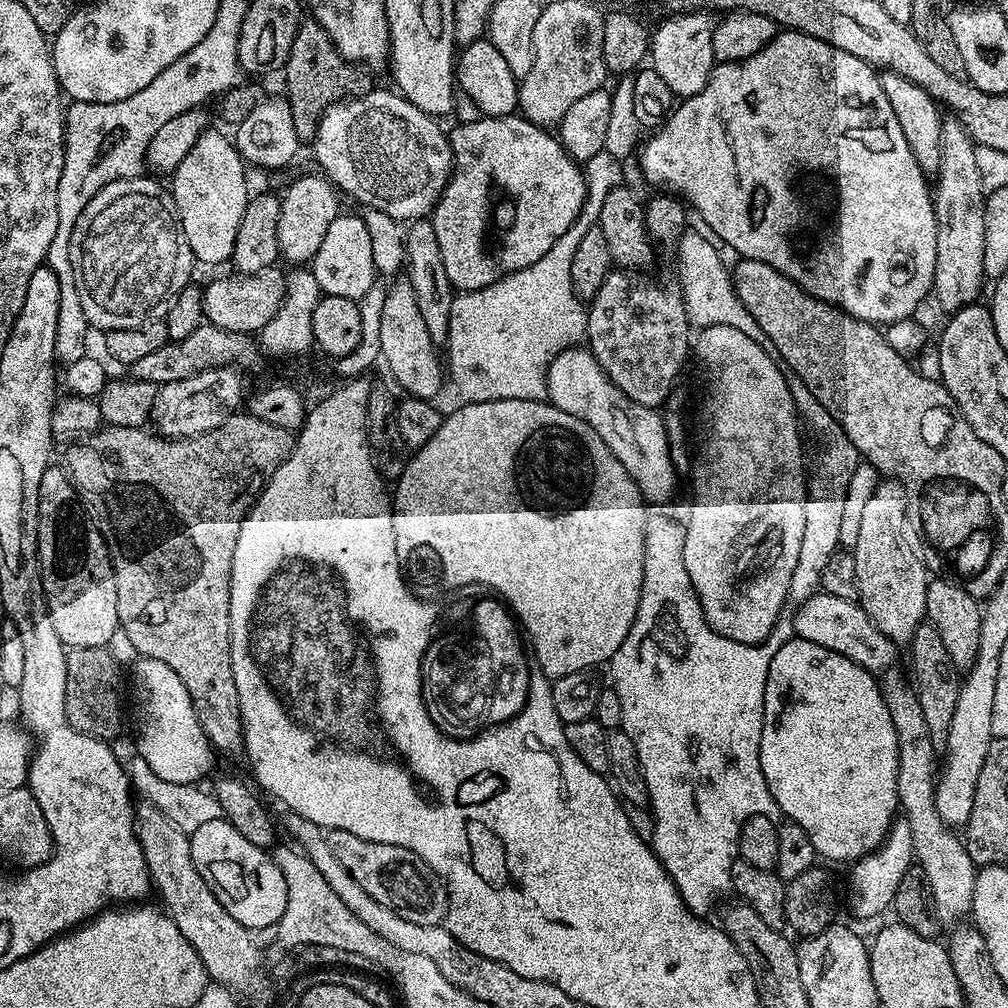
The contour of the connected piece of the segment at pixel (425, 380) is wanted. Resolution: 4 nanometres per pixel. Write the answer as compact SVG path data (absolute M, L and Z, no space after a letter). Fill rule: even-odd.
M406 278L395 279L387 287L380 318L380 346L383 363L386 362L393 378L406 390L407 395L423 400L436 398L442 386L444 366L441 357L439 360L436 354L436 343L426 329L416 295Z

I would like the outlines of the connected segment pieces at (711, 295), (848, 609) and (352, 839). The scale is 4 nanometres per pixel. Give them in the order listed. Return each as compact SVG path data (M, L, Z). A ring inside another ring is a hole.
M687 231L677 243L678 250L678 283L684 296L687 318L691 327L701 329L714 325L733 326L744 334L755 335L756 323L738 298L731 271L726 266L721 251L711 246L705 238L696 232ZM728 300L728 304L724 304ZM708 312L732 312L728 320L708 320Z
M817 591L807 600L799 609L800 612L794 616L794 632L799 639L809 640L818 646L826 646L826 650L834 650L846 658L850 658L856 664L862 665L867 672L873 674L884 674L889 671L888 668L896 660L897 645L891 636L883 632L877 624L866 614L866 610L861 608L855 599L847 600L846 598L835 597L826 591Z
M329 828L326 835L334 858L346 866L354 882L358 882L358 886L362 886L374 902L406 918L406 922L418 922L418 926L440 924L445 919L448 893L443 883L432 885L430 869L422 858L418 858L418 854L402 846L358 838L358 834L350 834L350 830Z

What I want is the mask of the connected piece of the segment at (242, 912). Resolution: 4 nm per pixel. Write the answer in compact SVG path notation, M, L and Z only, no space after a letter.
M228 820L205 822L190 834L192 857L198 874L222 902L224 909L249 930L279 925L286 910L286 878L265 849L246 842Z

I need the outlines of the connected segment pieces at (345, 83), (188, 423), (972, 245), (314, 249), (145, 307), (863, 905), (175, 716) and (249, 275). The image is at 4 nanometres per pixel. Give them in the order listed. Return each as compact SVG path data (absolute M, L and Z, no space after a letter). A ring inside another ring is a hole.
M311 18L305 19L298 34L294 34L294 46L290 46L290 54L284 63L282 75L284 88L288 91L286 101L290 106L297 137L301 142L315 141L316 131L325 110L349 98L364 96L374 88L373 73L359 64L352 63L351 60L342 58L342 54L334 46L320 22Z
M229 366L199 372L194 374L194 378L159 385L150 417L151 423L156 423L155 431L161 436L179 438L197 436L222 426L222 422L233 416L239 409L236 407L242 404L239 374L235 367Z
M954 116L943 119L940 135L940 162L936 173L938 186L934 188L933 204L936 210L936 225L938 226L937 253L935 255L934 282L932 294L945 313L951 314L979 299L982 282L985 283L985 201L987 195L982 188L980 173L976 163L977 145L964 125Z
M323 174L317 176L300 176L280 196L280 213L278 214L278 246L281 257L289 260L292 266L307 265L318 254L330 222L341 215L341 197L331 180Z
M144 174L110 182L105 188L100 188L94 198L90 198L74 226L68 253L74 280L77 280L75 291L79 295L84 316L93 329L142 326L171 304L174 298L178 298L180 291L189 287L191 280L188 279L192 276L194 265L190 242L186 242L180 228L171 191L159 183L163 184L159 179Z
M900 818L888 829L888 837L875 848L869 856L864 856L851 865L852 873L848 876L848 908L860 920L872 920L884 911L893 907L896 891L907 874L913 867L914 834L910 834L908 821Z
M137 659L131 665L130 671L132 671L130 696L131 699L132 696L136 699L136 748L140 751L137 752L139 759L144 760L146 766L150 766L150 770L154 770L154 774L158 774L158 778L166 782L199 785L200 779L212 768L214 749L198 722L196 711L190 702L190 694L186 694L186 686L182 686L178 674L174 674L170 666L157 660Z
M277 265L263 267L262 270L235 273L232 276L224 276L212 281L203 289L203 306L205 319L219 329L230 330L234 333L246 333L248 335L259 333L277 313L278 306L281 305L285 296L285 282L287 280L284 270L280 270Z

